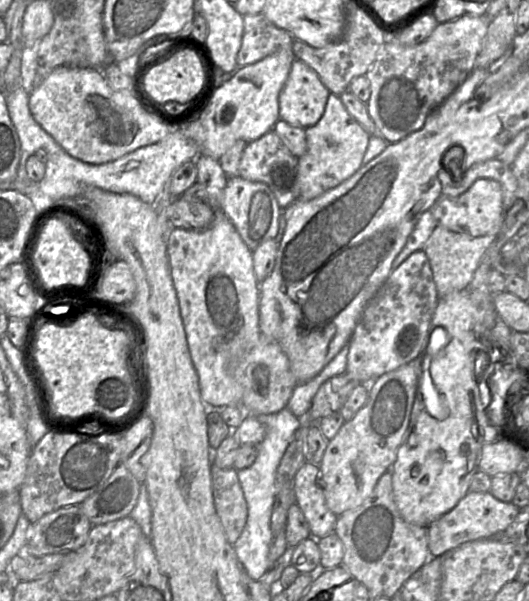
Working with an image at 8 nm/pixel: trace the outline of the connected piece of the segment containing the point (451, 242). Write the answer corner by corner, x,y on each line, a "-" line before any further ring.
437,225
427,240
423,251
425,252
433,273
436,285
438,300
454,292
468,290
474,272
479,262
493,243
496,235
487,234
481,237
472,237
467,234
459,234

